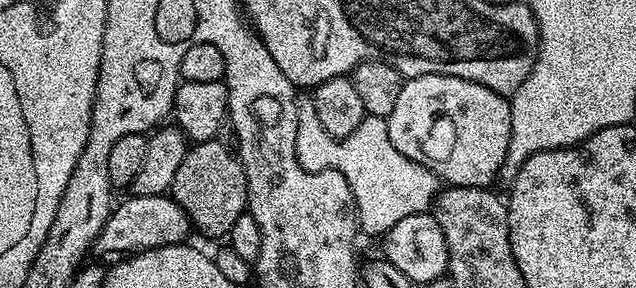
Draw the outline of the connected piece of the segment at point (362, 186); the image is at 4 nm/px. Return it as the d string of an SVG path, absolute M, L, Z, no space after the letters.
M301 115L298 122L296 157L307 172L328 174L333 168L336 171L333 173L339 174L348 183L356 199L356 219L359 231L369 232L376 238L383 237L384 233L390 231L394 222L402 222L402 218L410 218L410 214L429 211L442 191L442 181L439 176L435 176L426 166L406 158L406 154L394 150L394 142L390 142L388 137L388 122L383 116L365 115L362 126L358 126L354 134L350 134L344 140L336 140L330 134L326 134L326 130L322 130L322 122L318 122L316 116Z

